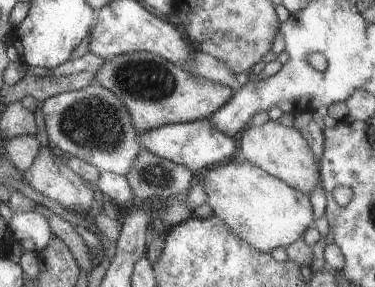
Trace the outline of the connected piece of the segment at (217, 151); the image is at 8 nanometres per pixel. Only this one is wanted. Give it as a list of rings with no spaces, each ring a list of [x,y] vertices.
[[[207,118],[162,125],[160,128],[139,133],[139,141],[142,149],[173,163],[187,166],[195,174],[214,168],[216,164],[235,160],[234,154],[238,154],[234,138],[213,128],[213,124]]]

